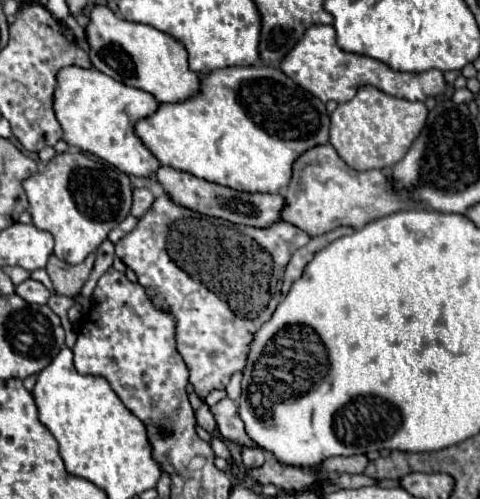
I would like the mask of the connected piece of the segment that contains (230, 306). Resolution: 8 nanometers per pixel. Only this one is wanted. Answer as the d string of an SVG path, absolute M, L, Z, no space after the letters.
M166 195L156 199L148 211L150 213L146 213L138 221L138 227L132 233L124 235L116 243L116 257L120 257L130 269L134 269L134 273L138 275L138 281L146 287L146 291L154 299L154 303L160 307L168 307L172 311L172 315L176 317L176 321L178 321L178 325L176 325L178 353L182 355L182 359L190 371L190 383L194 385L194 391L198 393L200 399L206 399L206 395L210 391L224 389L228 385L232 373L244 369L248 345L254 339L254 333L258 331L258 327L264 321L268 321L272 317L276 305L282 299L280 287L282 287L282 277L284 277L284 269L290 261L290 255L298 247L306 245L310 241L310 237L302 229L298 229L286 221L280 221L268 229L256 229L256 227L246 227L246 225L234 225L230 221L216 219L216 217L206 217L206 215L194 213L190 209L184 209L182 205L176 205Z

